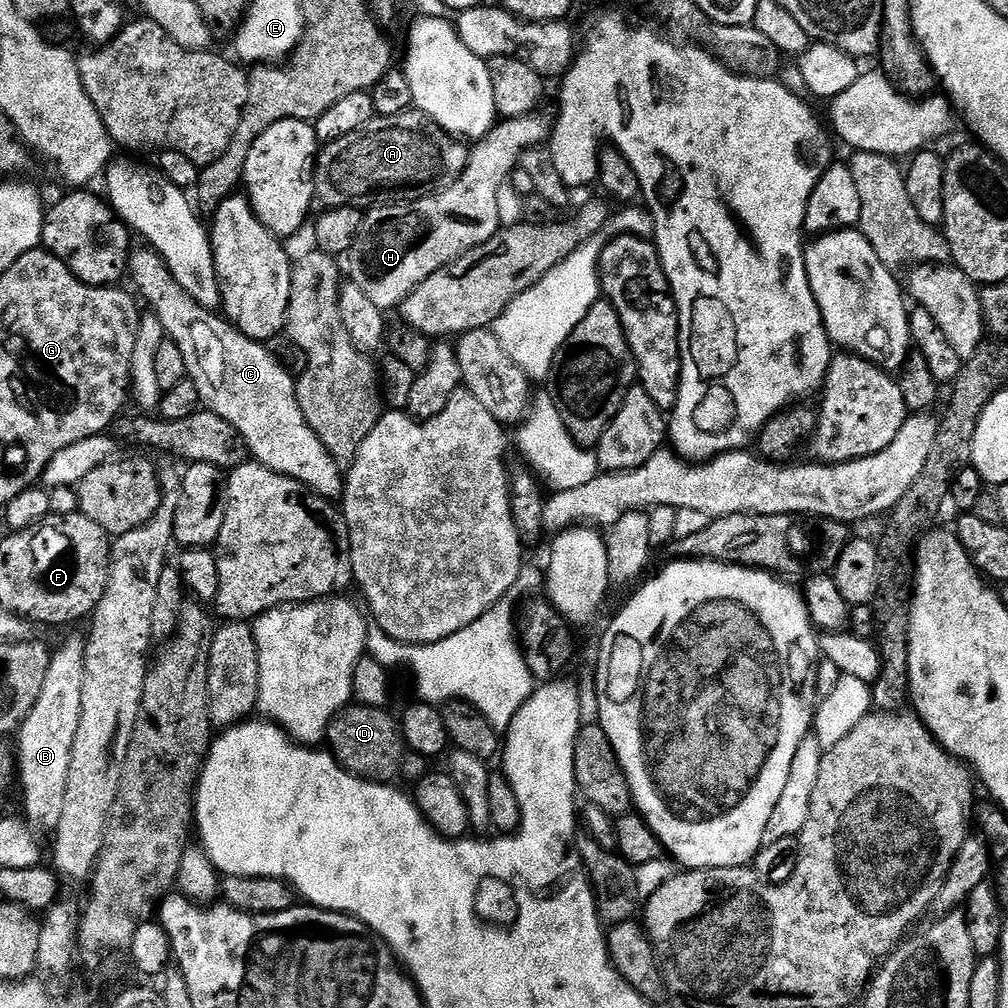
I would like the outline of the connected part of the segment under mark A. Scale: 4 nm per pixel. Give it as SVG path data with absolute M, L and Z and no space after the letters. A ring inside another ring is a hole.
M419 110L376 116L362 130L354 130L346 138L329 140L319 149L315 203L324 210L371 210L430 196L441 188L449 188L464 173L470 162L467 147L463 139L451 136Z

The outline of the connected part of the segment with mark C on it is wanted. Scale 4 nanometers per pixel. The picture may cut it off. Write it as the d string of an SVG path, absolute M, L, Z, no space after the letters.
M140 246L133 251L128 257L127 275L130 280L132 276L133 282L136 283L135 291L139 299L143 303L145 300L148 303L147 307L155 312L158 322L162 322L165 337L173 340L178 350L182 350L182 358L186 358L187 379L192 380L194 386L198 386L198 394L207 411L226 418L226 422L234 426L234 430L248 448L251 459L257 464L265 464L278 474L286 474L302 482L325 500L335 501L343 497L346 476L341 465L328 453L326 446L322 446L318 434L314 434L314 430L306 422L302 406L298 406L294 376L264 349L267 347L259 340L246 338L246 334L238 331L223 315L194 302L194 298L190 298L190 294L186 294L182 286L178 286L164 259L151 248Z

